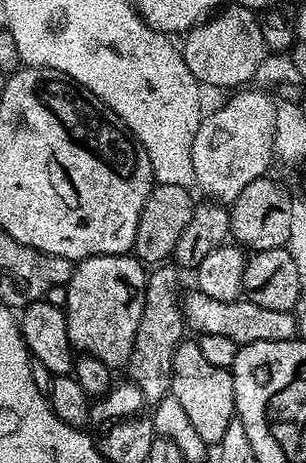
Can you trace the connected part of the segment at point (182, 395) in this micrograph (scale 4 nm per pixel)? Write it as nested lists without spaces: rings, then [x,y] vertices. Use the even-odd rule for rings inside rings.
[[[196,339],[182,340],[175,350],[171,395],[182,404],[183,411],[187,414],[187,419],[191,421],[191,426],[195,426],[199,438],[203,438],[203,442],[210,446],[220,444],[224,431],[235,418],[237,411],[233,401],[235,398],[233,374],[228,368],[220,368],[207,362]]]

